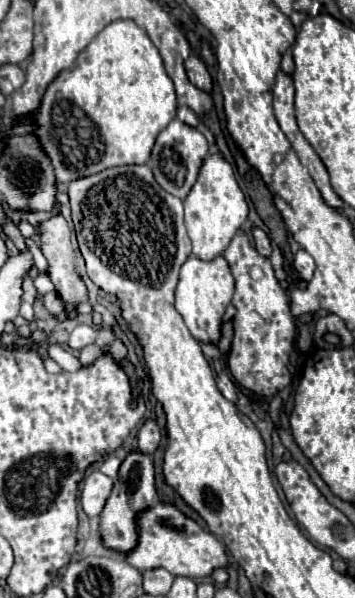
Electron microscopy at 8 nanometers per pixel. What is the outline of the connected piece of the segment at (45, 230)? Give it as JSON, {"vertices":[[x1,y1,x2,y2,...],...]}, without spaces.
{"vertices":[[53,214,49,220,39,224,39,238,41,252,49,262,49,278,55,284,59,298,73,306,87,302,87,286,77,274,75,250,69,240,67,220,61,214]]}

